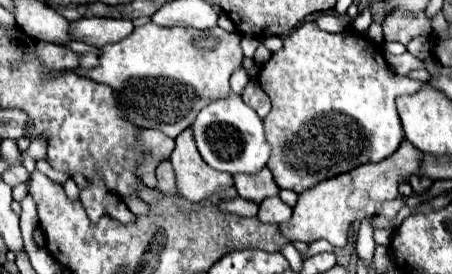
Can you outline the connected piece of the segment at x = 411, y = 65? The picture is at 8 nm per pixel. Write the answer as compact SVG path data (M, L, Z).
M408 52L396 56L388 55L385 59L389 67L400 75L406 75L412 70L425 68L423 61L415 58Z

